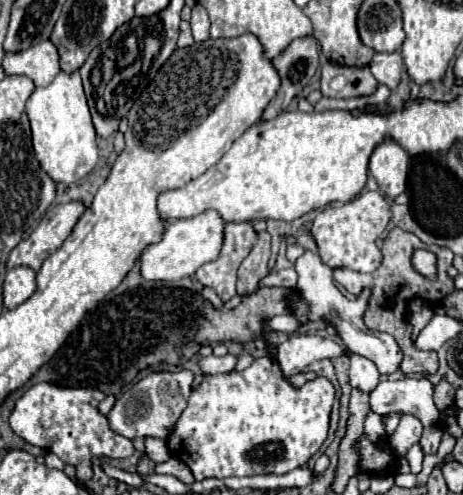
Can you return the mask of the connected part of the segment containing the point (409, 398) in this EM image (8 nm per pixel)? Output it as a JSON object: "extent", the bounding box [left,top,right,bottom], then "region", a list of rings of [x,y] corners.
{"extent":[370,379,440,427],"region":[[[428,379],[380,381],[370,393],[370,409],[378,415],[412,413],[424,427],[434,425],[440,417],[433,401],[434,385]]]}

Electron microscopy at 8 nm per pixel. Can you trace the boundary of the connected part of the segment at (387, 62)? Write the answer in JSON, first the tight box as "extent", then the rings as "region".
{"extent":[370,53,402,89],"region":[[[376,53],[370,63],[370,71],[378,83],[390,89],[396,89],[400,83],[400,73],[402,73],[400,53]]]}

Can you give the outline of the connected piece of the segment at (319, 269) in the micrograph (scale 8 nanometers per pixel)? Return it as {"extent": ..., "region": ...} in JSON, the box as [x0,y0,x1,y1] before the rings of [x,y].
{"extent":[296,251,402,375],"region":[[[304,251],[302,257],[298,257],[296,261],[296,273],[298,273],[298,285],[296,289],[308,299],[310,303],[310,321],[324,321],[328,319],[338,335],[344,339],[344,345],[356,353],[362,355],[366,359],[370,359],[376,367],[380,375],[392,375],[400,369],[402,363],[402,349],[398,347],[396,339],[388,333],[380,333],[380,331],[372,331],[362,323],[362,313],[366,309],[366,299],[370,291],[364,291],[356,301],[348,301],[336,287],[334,287],[334,279],[332,279],[332,269],[328,265],[322,263],[322,259],[312,253],[312,251]]]}

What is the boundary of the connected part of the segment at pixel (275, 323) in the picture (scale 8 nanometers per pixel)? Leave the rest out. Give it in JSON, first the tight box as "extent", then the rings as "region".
{"extent":[268,313,300,333],"region":[[[284,313],[284,315],[276,315],[268,321],[268,327],[276,333],[292,333],[300,323],[294,319],[294,315]]]}

